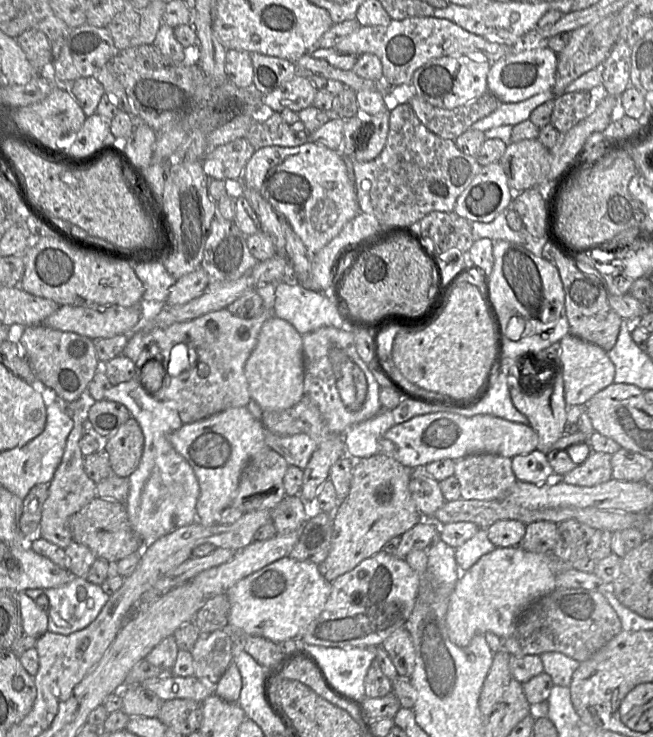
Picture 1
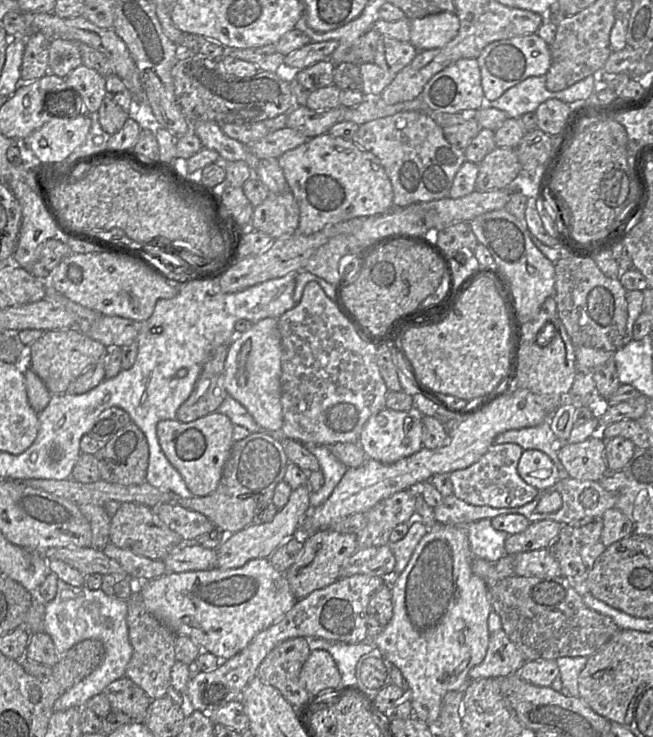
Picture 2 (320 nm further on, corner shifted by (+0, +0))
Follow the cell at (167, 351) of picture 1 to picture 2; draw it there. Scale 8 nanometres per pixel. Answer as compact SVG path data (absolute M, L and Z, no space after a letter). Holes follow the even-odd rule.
M221 345L211 352L190 396L178 408L177 420L187 423L213 413L228 396L224 386L224 364L228 349L229 345Z

